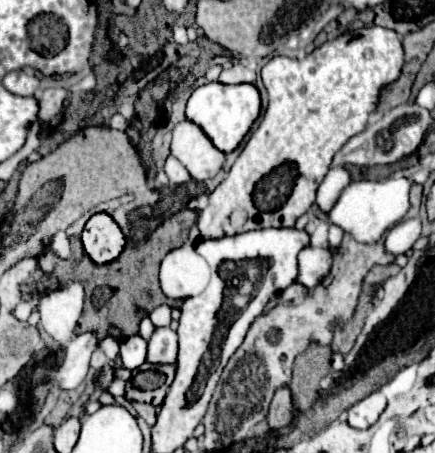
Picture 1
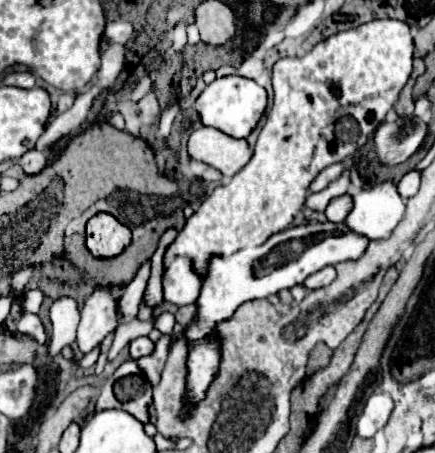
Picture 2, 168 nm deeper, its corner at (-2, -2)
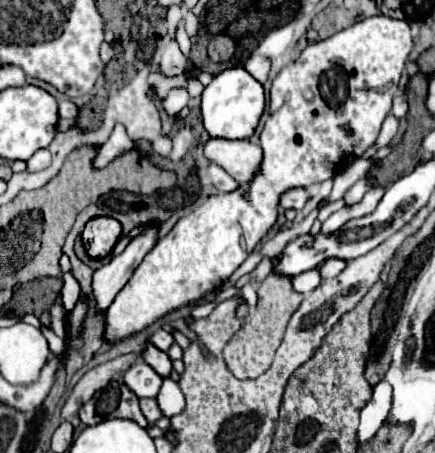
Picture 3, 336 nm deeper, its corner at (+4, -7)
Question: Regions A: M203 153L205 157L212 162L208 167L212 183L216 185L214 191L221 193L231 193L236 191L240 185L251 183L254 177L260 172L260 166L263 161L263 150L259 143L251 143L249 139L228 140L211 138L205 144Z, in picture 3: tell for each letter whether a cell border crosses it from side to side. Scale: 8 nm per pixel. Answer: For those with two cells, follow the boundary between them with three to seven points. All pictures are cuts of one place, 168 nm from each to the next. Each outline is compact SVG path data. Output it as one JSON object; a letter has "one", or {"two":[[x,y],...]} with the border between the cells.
{"A":{"two":[[212,163],[219,164],[239,185]]}}

